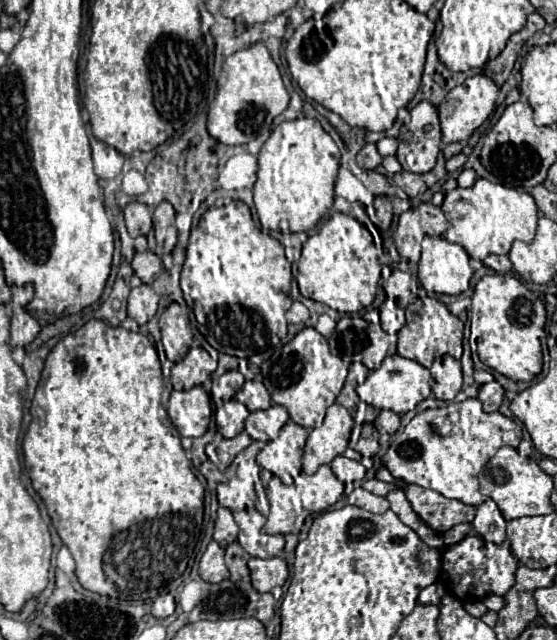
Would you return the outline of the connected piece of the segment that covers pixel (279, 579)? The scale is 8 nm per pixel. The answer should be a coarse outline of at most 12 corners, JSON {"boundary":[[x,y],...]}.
{"boundary":[[250,558],[252,586],[270,592],[288,578],[284,558]]}

